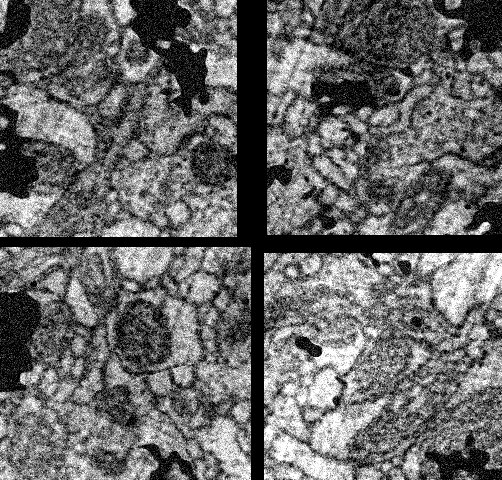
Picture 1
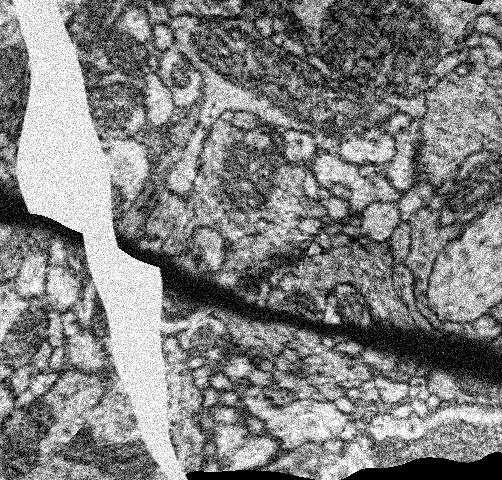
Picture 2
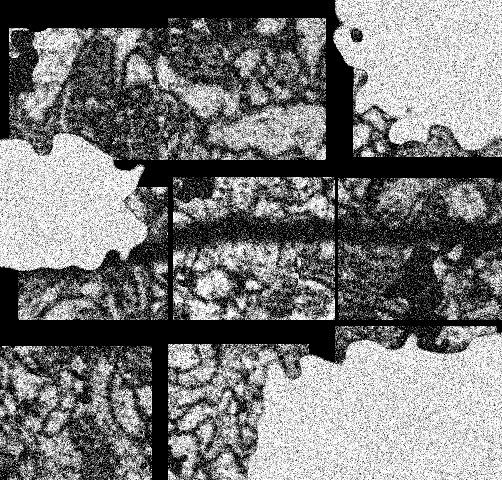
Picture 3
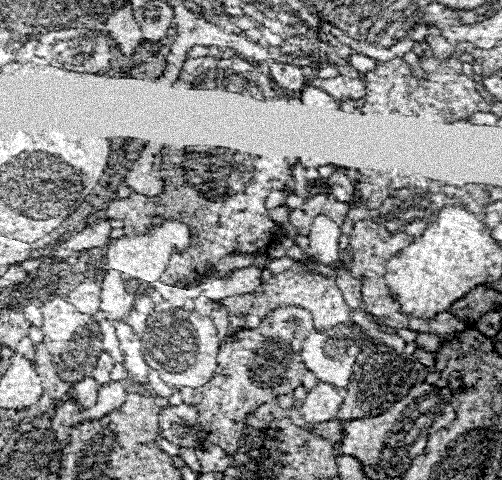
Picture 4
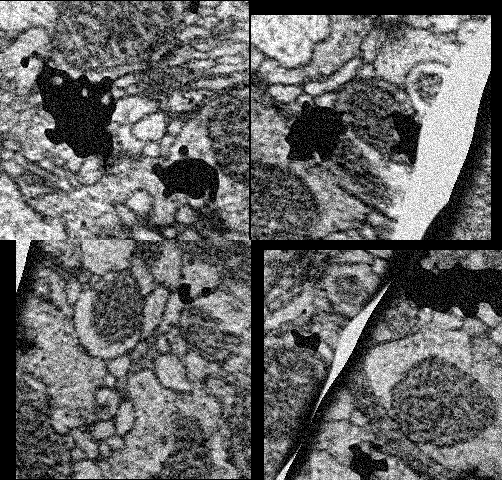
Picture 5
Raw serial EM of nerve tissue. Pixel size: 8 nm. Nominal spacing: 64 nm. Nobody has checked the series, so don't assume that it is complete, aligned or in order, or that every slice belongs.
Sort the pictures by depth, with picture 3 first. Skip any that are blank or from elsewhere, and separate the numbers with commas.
3, 1, 2, 4, 5

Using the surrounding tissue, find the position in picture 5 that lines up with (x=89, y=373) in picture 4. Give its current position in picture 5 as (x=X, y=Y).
(x=190, y=347)

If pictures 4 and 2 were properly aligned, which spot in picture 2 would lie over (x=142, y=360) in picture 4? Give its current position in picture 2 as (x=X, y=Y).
(x=87, y=339)

